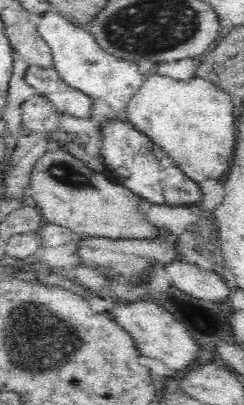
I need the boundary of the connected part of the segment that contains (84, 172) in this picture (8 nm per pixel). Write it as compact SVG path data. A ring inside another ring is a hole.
M53 145L36 161L28 198L39 209L44 222L67 227L74 234L114 240L152 240L163 233L147 216L145 200L139 195L113 181L109 173L97 173L58 146Z

